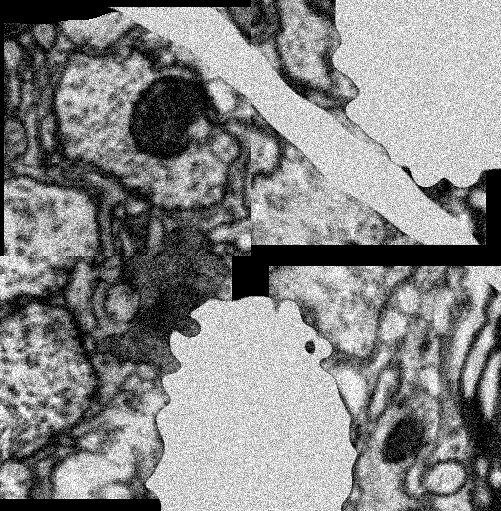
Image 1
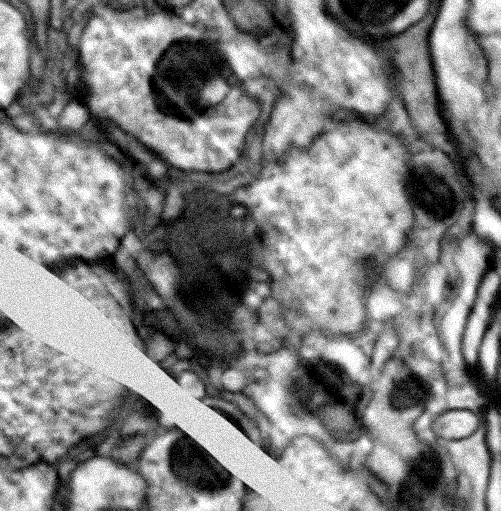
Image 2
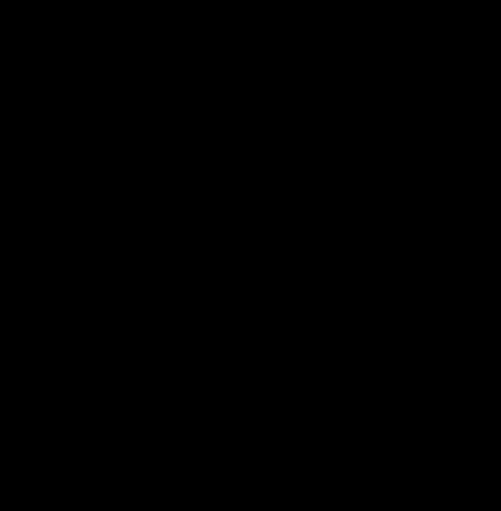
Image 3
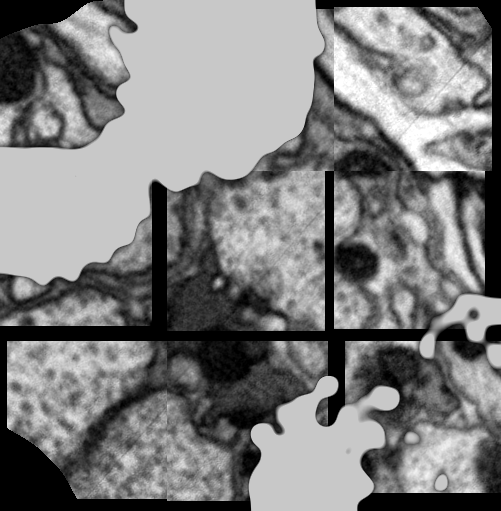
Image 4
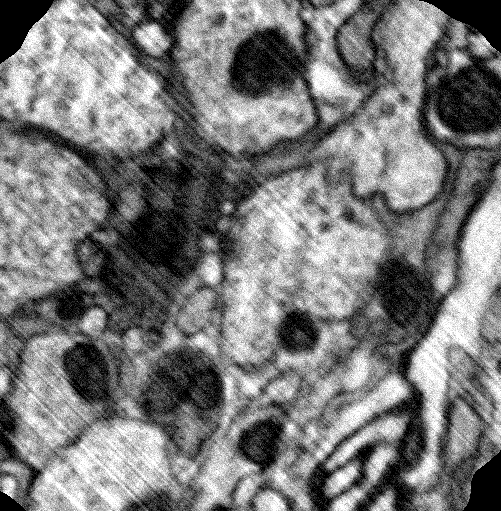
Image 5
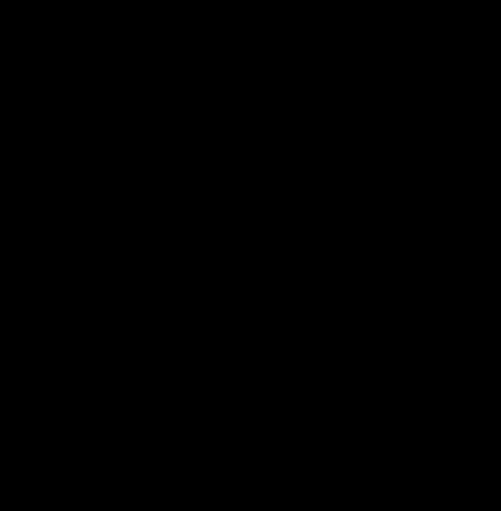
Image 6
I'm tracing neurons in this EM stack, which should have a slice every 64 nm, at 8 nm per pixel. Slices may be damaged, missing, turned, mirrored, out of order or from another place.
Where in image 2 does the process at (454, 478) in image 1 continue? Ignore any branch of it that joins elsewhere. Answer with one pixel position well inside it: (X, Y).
(455, 425)

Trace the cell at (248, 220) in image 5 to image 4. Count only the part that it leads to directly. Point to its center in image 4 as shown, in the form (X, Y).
(280, 231)

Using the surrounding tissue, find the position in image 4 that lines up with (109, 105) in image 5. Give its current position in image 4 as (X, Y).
(96, 354)

